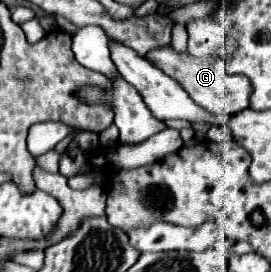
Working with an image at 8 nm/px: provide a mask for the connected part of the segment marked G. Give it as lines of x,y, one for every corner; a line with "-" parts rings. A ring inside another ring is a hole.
170,45
152,49
150,53
146,53
146,59
152,61
156,67
160,67
164,73
168,73
172,79
176,79
198,105
202,105
214,115
232,115
248,107
252,91
250,81
242,75
228,75
226,61
222,61
220,57
190,57
188,51
178,53

